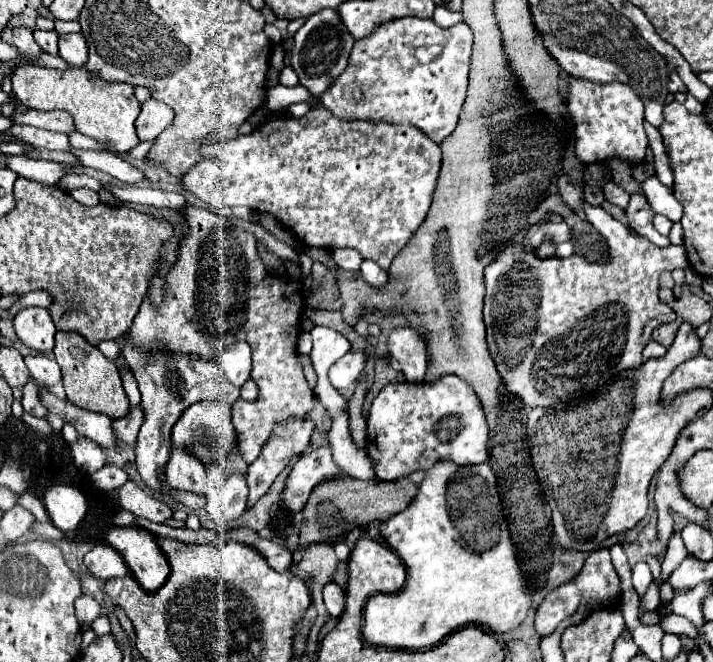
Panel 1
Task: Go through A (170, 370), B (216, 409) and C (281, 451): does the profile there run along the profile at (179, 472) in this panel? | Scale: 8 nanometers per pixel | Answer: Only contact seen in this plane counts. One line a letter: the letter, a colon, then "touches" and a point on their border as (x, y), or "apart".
A: touches (168, 459)
B: touches (189, 453)
C: apart

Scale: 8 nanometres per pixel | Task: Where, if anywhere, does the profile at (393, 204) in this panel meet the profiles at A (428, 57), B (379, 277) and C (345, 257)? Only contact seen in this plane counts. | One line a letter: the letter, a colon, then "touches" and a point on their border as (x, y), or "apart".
A: touches (381, 121)
B: touches (377, 263)
C: touches (350, 248)

